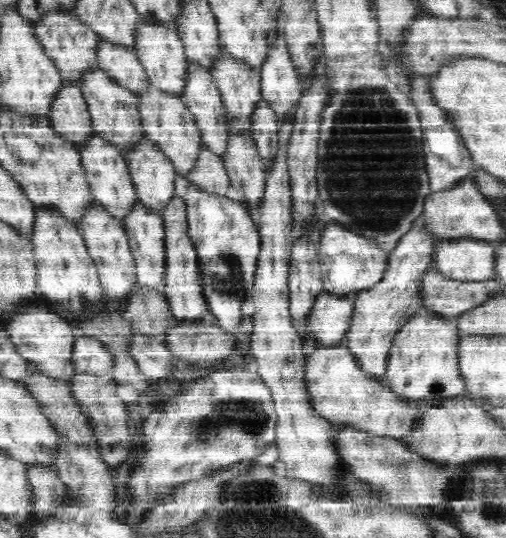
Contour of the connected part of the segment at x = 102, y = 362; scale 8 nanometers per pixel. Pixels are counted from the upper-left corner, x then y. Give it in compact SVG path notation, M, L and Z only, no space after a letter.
M91 336L76 339L72 358L76 358L76 370L80 370L80 374L94 376L112 372L116 360L114 353L102 341Z

